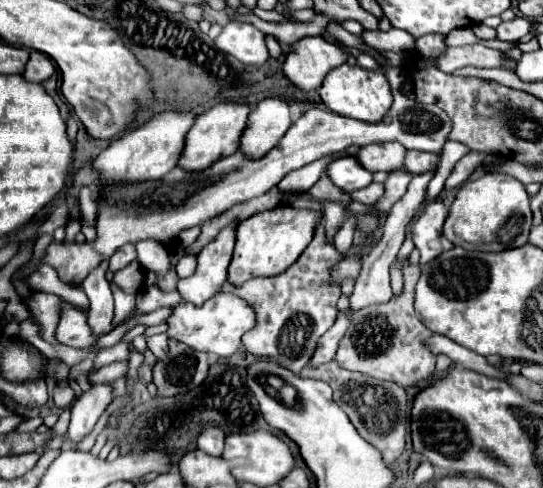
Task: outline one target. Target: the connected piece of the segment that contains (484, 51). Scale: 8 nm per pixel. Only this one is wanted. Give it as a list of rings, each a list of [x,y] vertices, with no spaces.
[[[469,44],[469,46],[457,46],[457,48],[447,48],[447,52],[439,58],[439,68],[443,72],[455,72],[465,66],[475,66],[475,68],[505,68],[515,72],[517,60],[505,58],[501,50],[487,48],[483,44]]]

